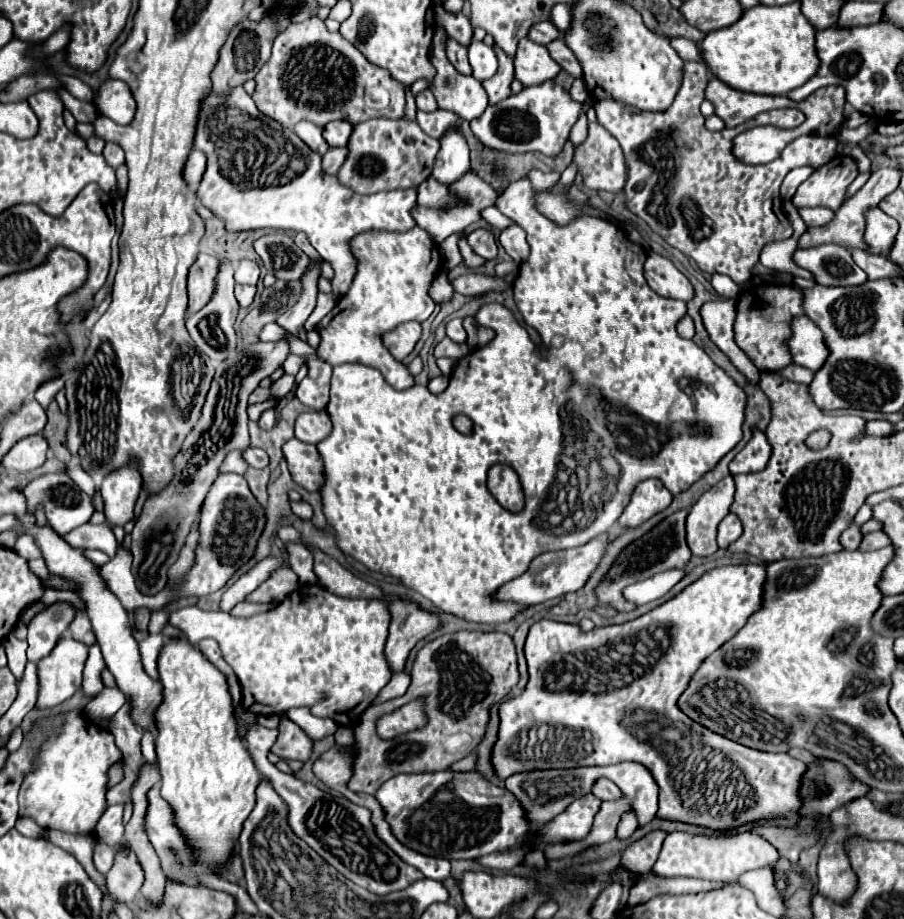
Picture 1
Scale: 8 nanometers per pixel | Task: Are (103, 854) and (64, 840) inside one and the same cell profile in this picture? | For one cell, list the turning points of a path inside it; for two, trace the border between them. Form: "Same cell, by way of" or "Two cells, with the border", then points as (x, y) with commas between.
Two cells, with the border (96, 842), (93, 854), (93, 863), (102, 874), (105, 874)

